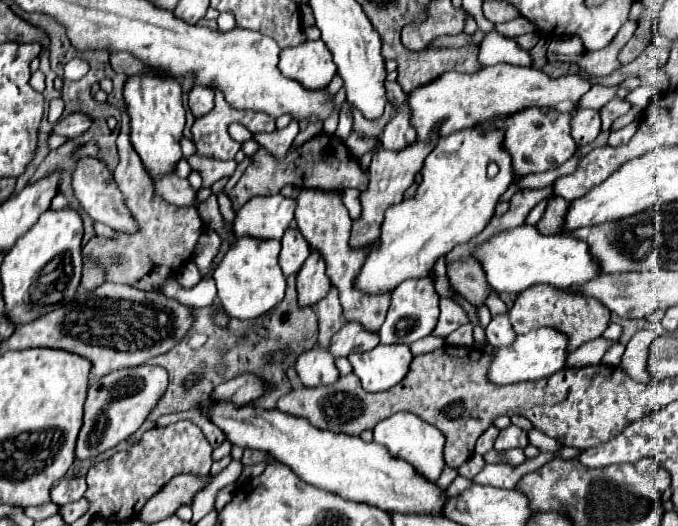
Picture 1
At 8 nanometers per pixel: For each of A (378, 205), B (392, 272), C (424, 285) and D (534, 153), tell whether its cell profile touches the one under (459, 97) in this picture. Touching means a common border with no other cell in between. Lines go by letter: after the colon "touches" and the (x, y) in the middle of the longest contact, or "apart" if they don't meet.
A: touches (431, 132)
B: touches (459, 130)
C: apart
D: touches (531, 107)

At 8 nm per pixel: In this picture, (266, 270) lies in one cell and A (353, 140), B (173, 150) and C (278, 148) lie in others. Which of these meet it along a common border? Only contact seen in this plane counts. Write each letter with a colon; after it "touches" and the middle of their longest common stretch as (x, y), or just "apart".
A: apart
B: apart
C: apart

